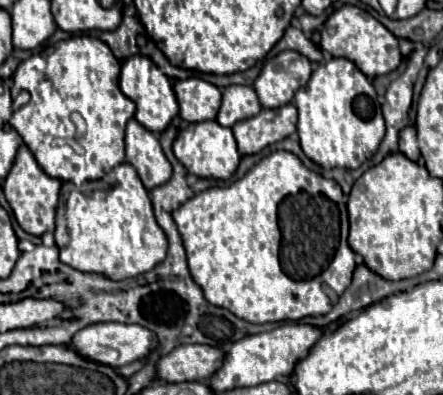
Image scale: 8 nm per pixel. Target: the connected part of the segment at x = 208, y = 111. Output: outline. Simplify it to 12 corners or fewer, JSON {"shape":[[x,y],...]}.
{"shape":[[201,78],[173,84],[187,122],[215,120],[221,90]]}

